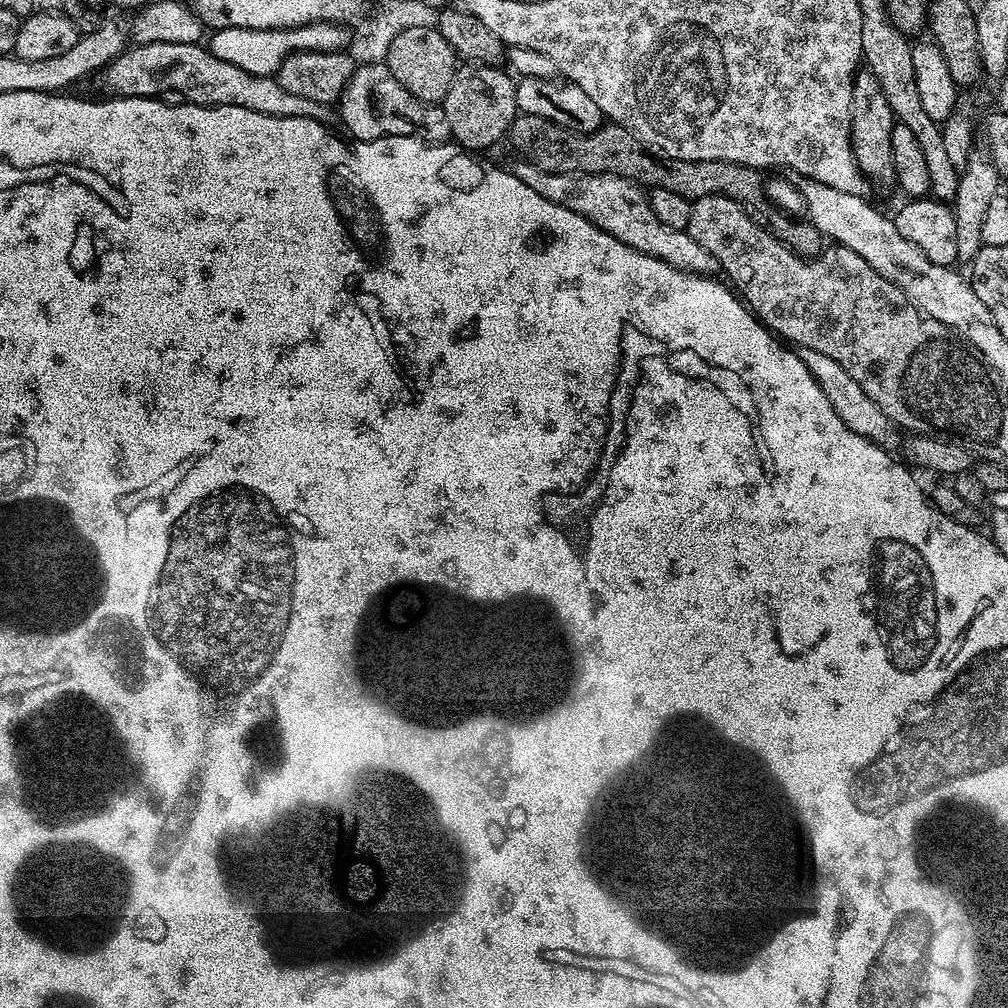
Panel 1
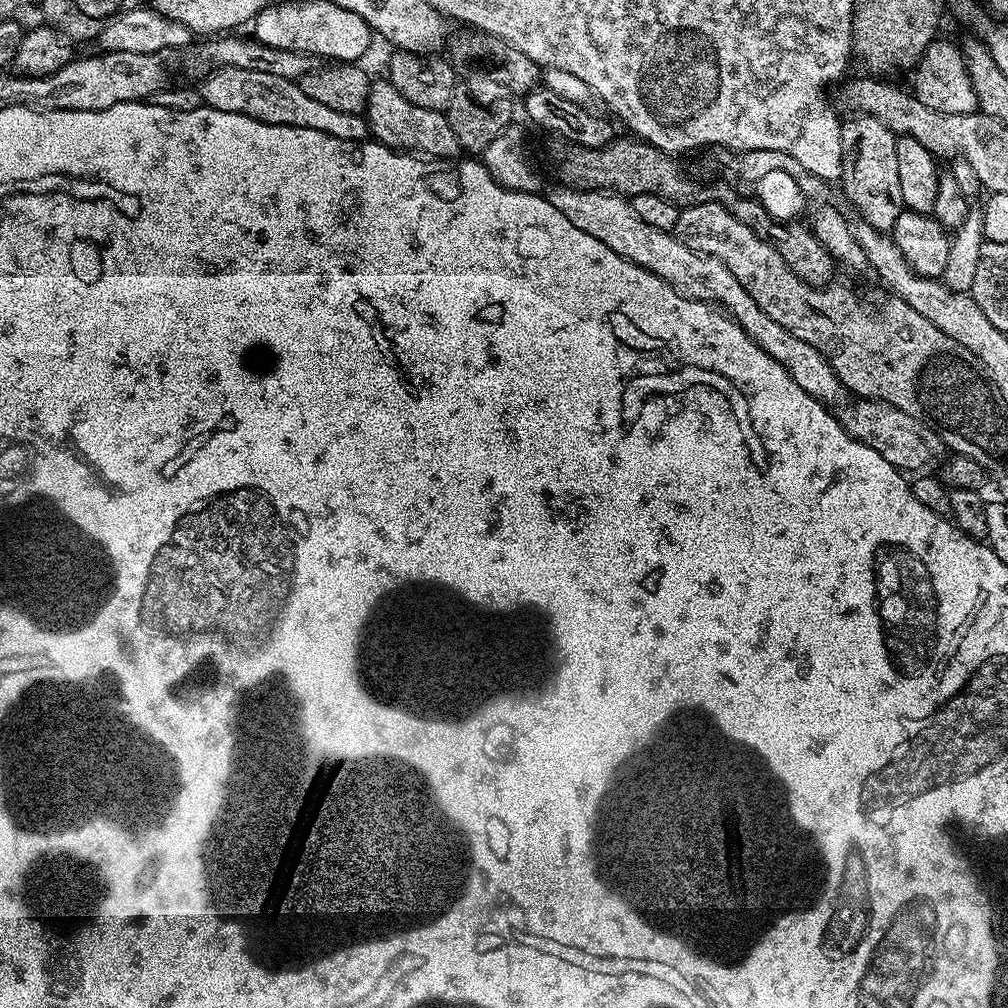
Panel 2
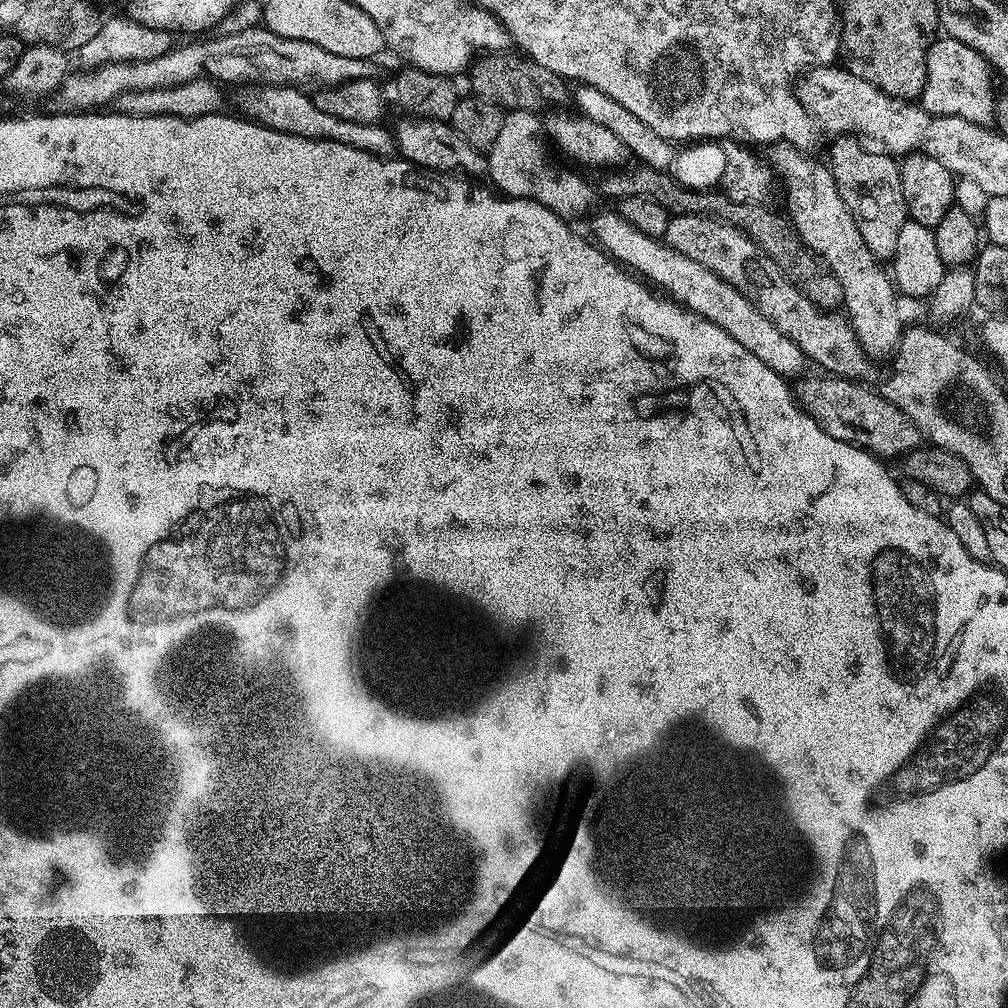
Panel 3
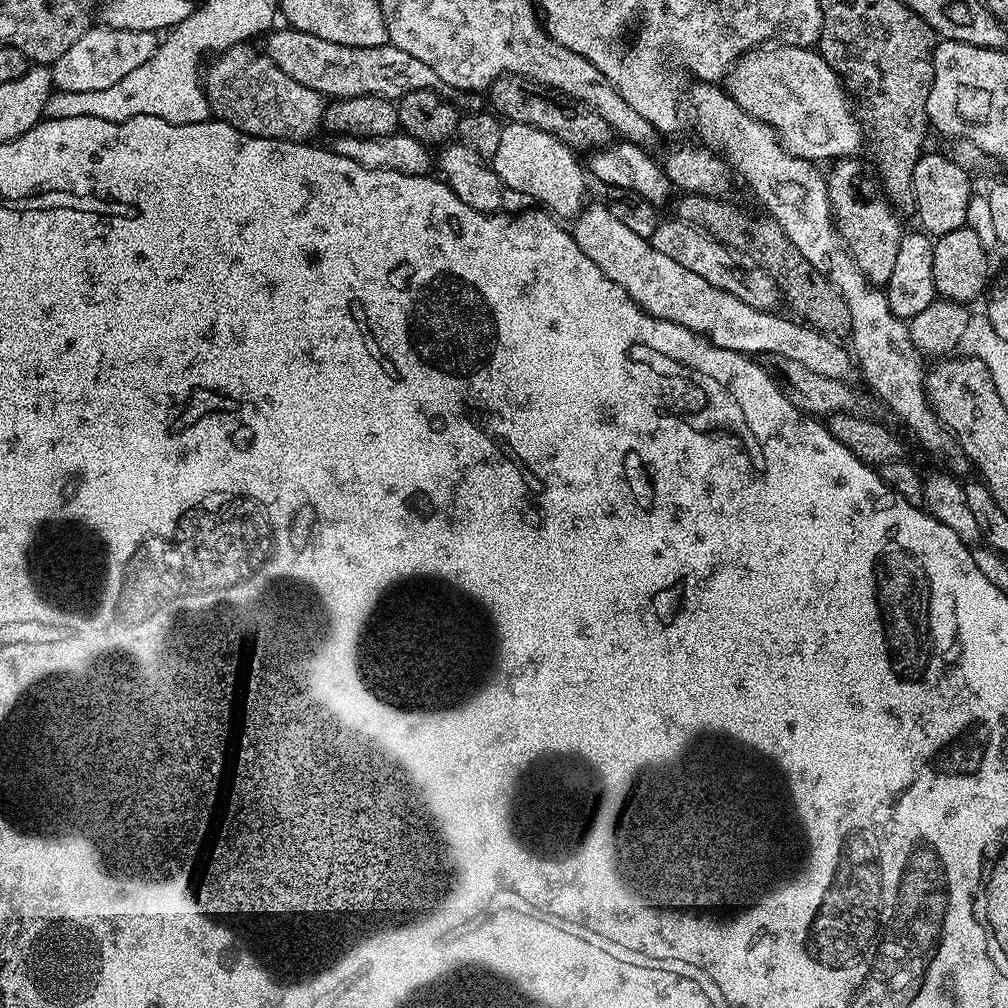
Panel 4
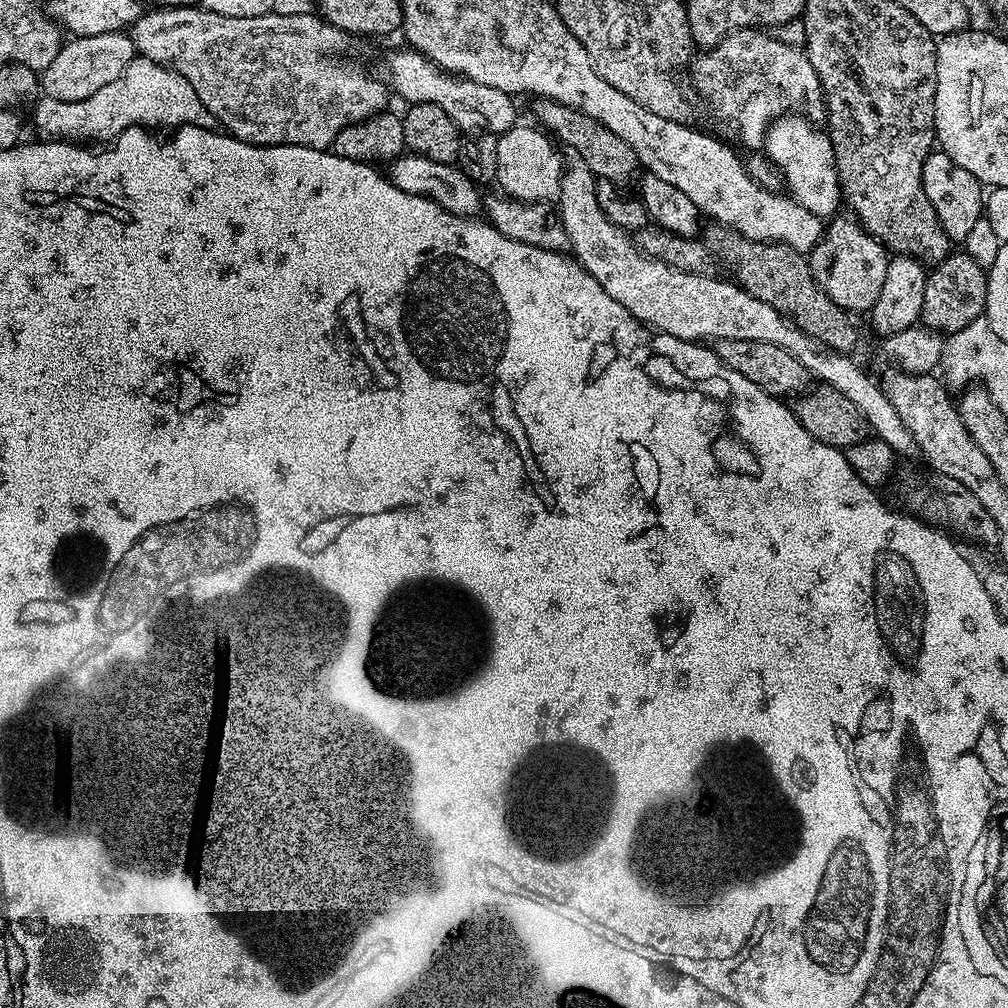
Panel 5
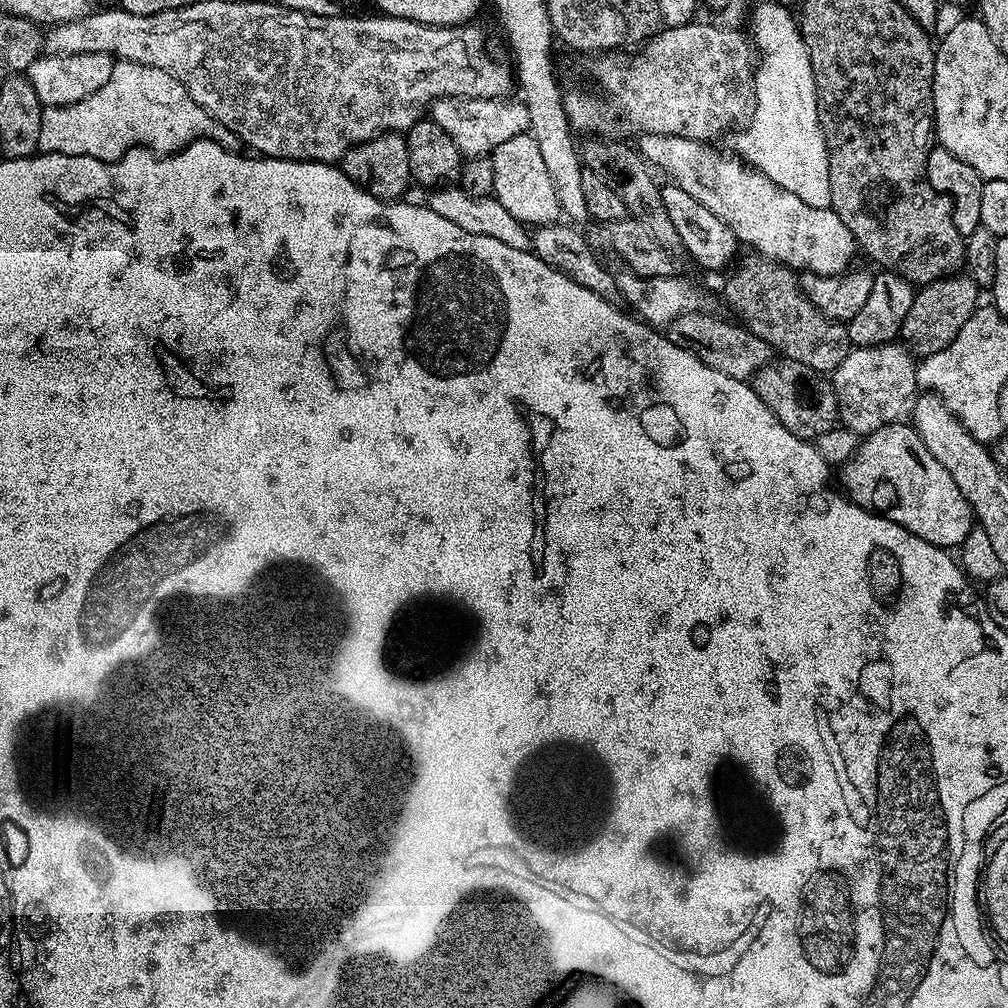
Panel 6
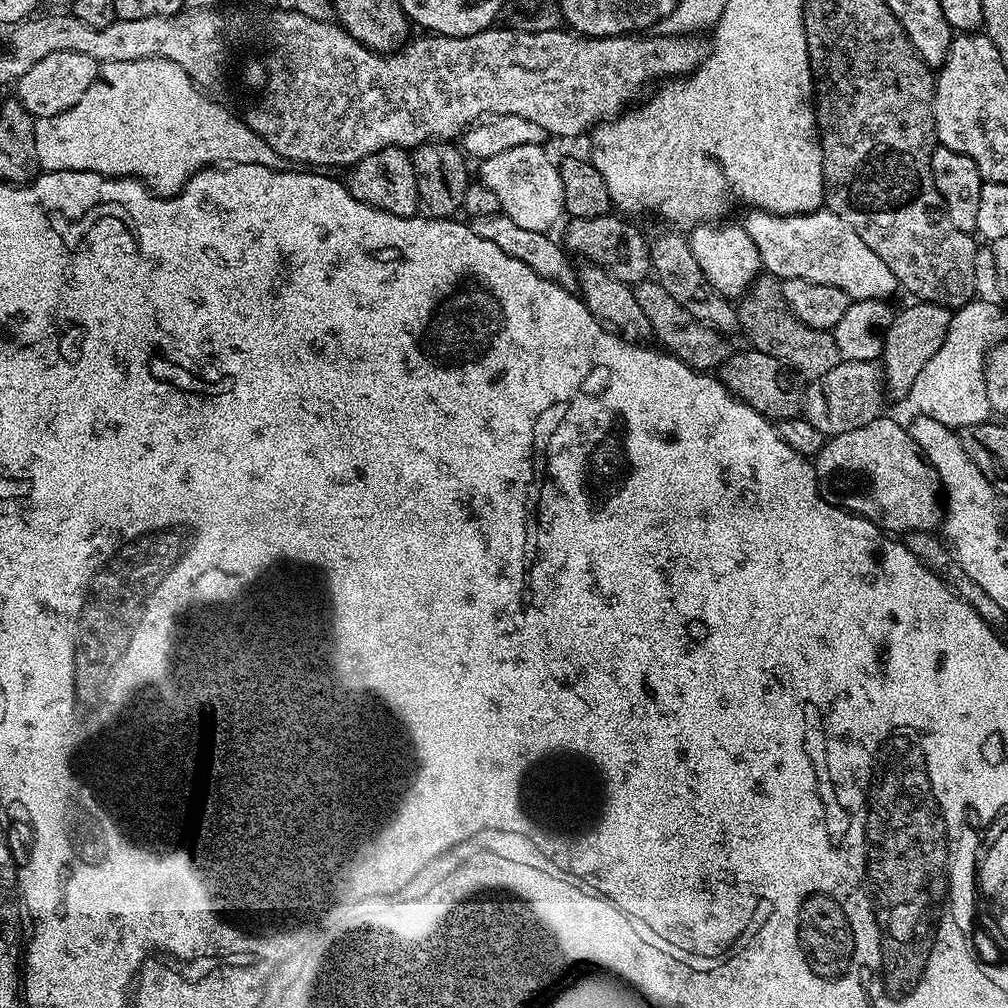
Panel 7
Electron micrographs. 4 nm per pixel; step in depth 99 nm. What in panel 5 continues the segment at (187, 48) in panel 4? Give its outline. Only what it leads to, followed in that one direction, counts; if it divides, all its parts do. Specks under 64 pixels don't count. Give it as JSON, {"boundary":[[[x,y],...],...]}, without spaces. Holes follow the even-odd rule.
{"boundary":[[[137,55],[130,66],[126,66],[122,75],[114,78],[114,82],[109,82],[107,86],[102,86],[102,90],[90,94],[90,98],[82,98],[82,102],[58,102],[58,98],[44,96],[35,101],[32,110],[32,120],[41,132],[41,137],[69,142],[111,142],[126,129],[137,126],[149,130],[175,130],[185,126],[210,129],[217,127],[214,114],[210,114],[210,110],[202,106],[202,98],[194,94],[194,86],[190,86],[186,78],[182,78],[172,68],[164,68],[142,55]]]}

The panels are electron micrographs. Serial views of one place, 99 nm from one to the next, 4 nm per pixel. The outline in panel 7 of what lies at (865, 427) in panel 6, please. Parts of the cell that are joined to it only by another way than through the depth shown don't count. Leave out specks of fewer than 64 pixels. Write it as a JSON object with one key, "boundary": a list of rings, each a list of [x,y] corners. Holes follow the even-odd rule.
{"boundary":[[[845,360],[834,366],[819,380],[813,380],[802,392],[802,416],[825,438],[846,434],[846,430],[864,428],[870,422],[881,419],[886,401],[884,373],[879,363],[867,360]]]}

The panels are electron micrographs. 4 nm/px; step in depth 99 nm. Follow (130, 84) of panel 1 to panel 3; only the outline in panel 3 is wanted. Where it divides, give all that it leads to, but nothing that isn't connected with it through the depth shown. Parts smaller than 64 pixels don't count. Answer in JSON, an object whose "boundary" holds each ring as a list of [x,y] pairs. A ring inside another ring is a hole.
{"boundary":[[[264,84],[246,98],[245,115],[255,123],[266,128],[273,128],[286,134],[294,134],[298,138],[325,140],[326,142],[342,142],[342,146],[354,146],[354,150],[366,150],[366,154],[374,154],[385,158],[397,155],[395,135],[384,129],[383,123],[363,124],[362,122],[345,122],[343,118],[334,118],[318,110],[315,99],[307,91],[290,88],[282,84]]]}

